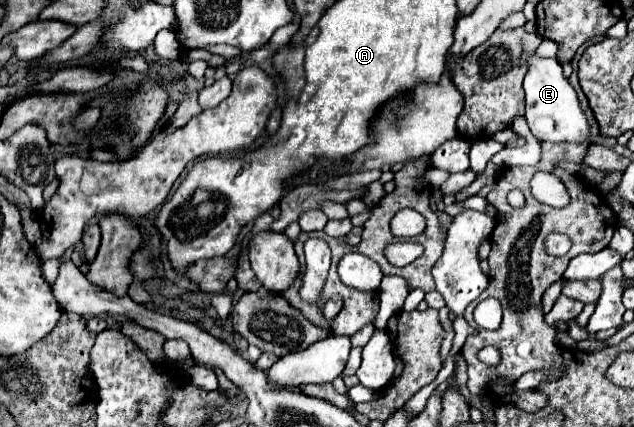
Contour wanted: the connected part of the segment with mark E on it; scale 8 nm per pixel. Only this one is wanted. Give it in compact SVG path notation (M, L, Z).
M525 52L525 58L529 58L529 72L525 74L523 88L525 88L525 118L529 124L531 134L541 142L573 142L573 144L591 144L591 126L587 122L587 116L579 104L577 92L569 84L569 80L563 76L561 64L555 58L539 58L529 52Z

